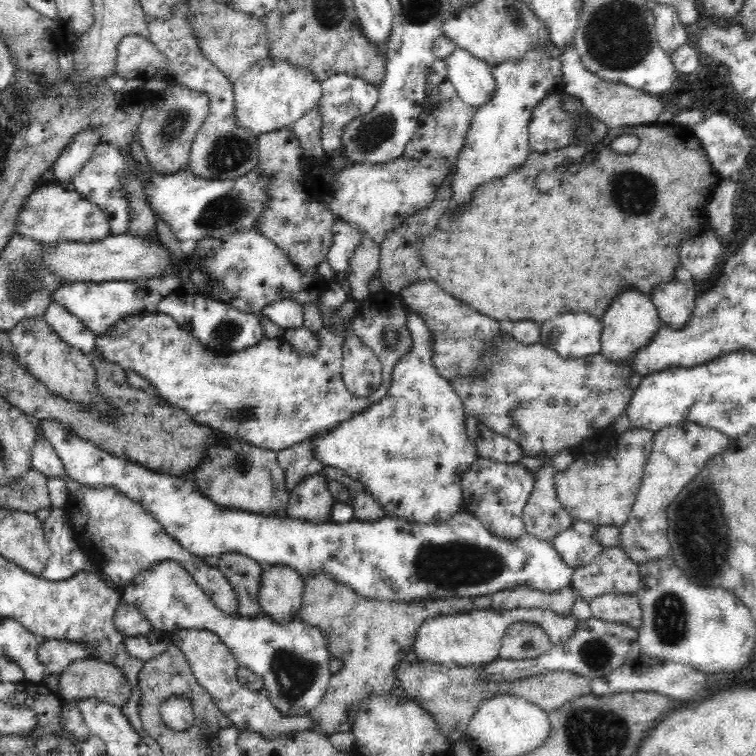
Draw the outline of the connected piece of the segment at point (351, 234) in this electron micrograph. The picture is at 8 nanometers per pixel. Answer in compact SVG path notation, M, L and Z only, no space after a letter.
M335 215L334 226L332 226L333 242L329 248L327 261L335 273L345 272L349 267L352 254L362 242L362 236L357 233L356 227Z

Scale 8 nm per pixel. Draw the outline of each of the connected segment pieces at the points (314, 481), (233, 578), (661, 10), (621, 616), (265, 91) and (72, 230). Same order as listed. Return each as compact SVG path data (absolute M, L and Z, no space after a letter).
M321 473L302 479L289 493L286 517L311 523L331 522L334 497L328 490L327 478Z
M238 553L222 554L217 566L238 596L237 616L254 618L261 615L258 591L261 572L266 566L261 566L250 557Z
M652 4L650 5L655 20L657 39L662 50L670 57L672 50L688 42L688 33L684 25L678 21L678 13L670 5Z
M602 594L589 604L594 618L603 622L620 622L638 630L642 613L636 596Z
M266 57L253 64L233 84L234 111L237 122L256 137L289 128L318 105L321 82L306 67L296 67L288 61Z
M40 186L23 202L15 222L15 233L44 245L58 242L100 242L110 236L109 218L104 210L82 198L67 186Z

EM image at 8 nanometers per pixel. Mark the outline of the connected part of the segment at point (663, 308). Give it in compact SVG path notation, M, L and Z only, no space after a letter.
M678 279L658 283L650 294L662 325L670 325L674 330L684 328L693 313L697 298L694 280L682 283Z

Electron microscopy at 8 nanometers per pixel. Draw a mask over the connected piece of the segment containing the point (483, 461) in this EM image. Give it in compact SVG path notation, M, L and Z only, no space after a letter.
M478 457L461 476L462 509L472 513L496 537L514 540L525 533L522 512L534 488L534 470L518 463Z

